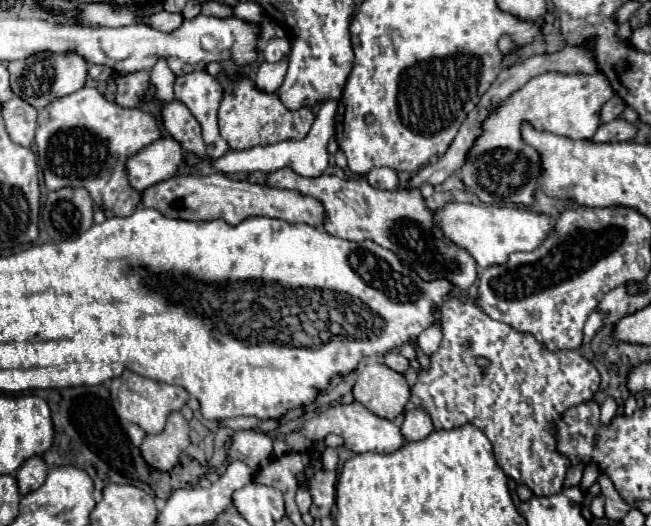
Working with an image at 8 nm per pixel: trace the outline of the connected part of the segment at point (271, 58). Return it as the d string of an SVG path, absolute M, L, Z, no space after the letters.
M272 38L268 46L264 48L266 62L278 62L290 52L290 40L288 38Z

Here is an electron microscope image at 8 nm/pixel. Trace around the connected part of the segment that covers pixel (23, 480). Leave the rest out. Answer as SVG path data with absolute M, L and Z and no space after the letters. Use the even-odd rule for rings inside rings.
M32 456L28 458L16 472L16 480L18 480L18 488L20 494L26 496L32 490L38 490L42 486L42 482L46 480L48 474L48 464L42 460L42 456Z

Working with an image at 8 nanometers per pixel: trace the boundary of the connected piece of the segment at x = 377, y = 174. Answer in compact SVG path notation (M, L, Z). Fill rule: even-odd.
M374 168L368 172L366 180L370 182L370 186L378 188L378 190L398 190L400 188L400 178L398 172L392 168Z

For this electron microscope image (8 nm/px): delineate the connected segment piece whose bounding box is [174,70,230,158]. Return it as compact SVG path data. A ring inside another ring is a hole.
M200 70L200 72L194 72L194 74L184 74L182 78L176 78L176 82L174 82L174 96L182 104L186 104L188 110L194 114L194 118L200 122L200 126L202 126L202 140L206 142L208 156L210 158L218 158L224 152L228 152L230 148L228 148L224 138L220 136L218 120L216 120L216 112L218 112L218 106L220 106L220 100L222 100L222 84L214 76L210 76L206 70Z

